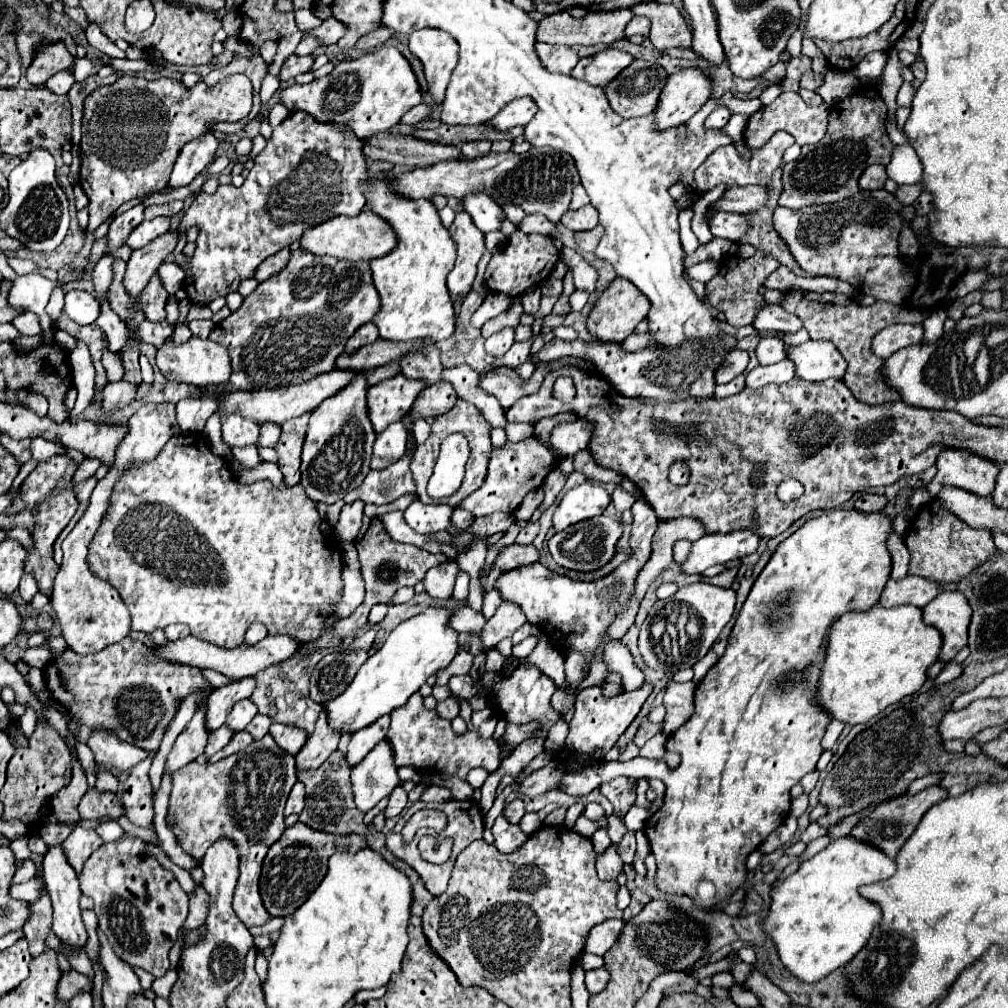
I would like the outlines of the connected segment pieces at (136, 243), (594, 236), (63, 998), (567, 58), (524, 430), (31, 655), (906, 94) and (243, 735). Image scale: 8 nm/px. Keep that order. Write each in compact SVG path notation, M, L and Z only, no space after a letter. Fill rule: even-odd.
M154 218L154 220L144 220L140 226L132 230L132 234L126 238L126 246L132 250L142 248L144 244L152 242L156 236L162 236L170 228L170 218Z
M596 228L596 230L588 230L588 232L578 232L576 234L576 244L578 244L578 248L580 250L584 250L584 252L594 252L594 248L596 248L596 244L600 242L600 236L604 234L602 232L604 228Z
M62 970L62 976L56 986L56 998L60 1002L68 1002L80 992L90 992L90 986L92 982L84 974L78 974L76 970Z
M538 42L536 52L538 52L538 58L548 72L570 74L572 68L576 66L576 62L580 60L578 54L568 46L550 46L550 44Z
M508 422L506 434L508 434L510 442L522 442L522 440L534 436L534 428L530 424L510 424Z
M47 638L43 645L39 647L29 647L25 650L22 660L27 663L30 668L39 668L53 660L56 654L50 650L49 639Z
M904 82L898 91L896 102L900 106L911 106L914 95L915 90L912 84Z
M236 732L234 734L234 738L232 738L232 742L226 746L226 748L222 748L220 752L216 752L214 756L210 756L208 758L208 762L210 764L214 764L214 762L218 762L218 760L222 760L222 758L226 758L226 756L232 756L232 754L236 754L236 750L240 752L240 750L244 750L250 742L252 742L252 736L248 734L248 732ZM236 734L238 734L238 738L236 738Z

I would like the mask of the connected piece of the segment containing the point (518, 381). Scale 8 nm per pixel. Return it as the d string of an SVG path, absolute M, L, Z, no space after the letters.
M550 364L550 366L544 366L544 368L538 368L530 380L522 380L512 368L498 368L494 372L488 372L484 378L480 378L480 388L484 388L488 394L494 394L498 400L500 400L500 406L504 410L512 408L520 398L524 396L530 396L534 392L538 392L540 384L542 384L542 378L560 368L562 364Z

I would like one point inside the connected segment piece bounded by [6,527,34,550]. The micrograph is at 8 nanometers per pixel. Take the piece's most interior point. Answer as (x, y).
(20, 534)

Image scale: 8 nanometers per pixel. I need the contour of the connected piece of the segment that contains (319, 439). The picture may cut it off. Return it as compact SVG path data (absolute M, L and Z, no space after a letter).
M356 376L354 384L348 384L344 392L324 400L310 416L302 450L300 486L306 490L306 496L312 502L334 504L342 500L344 494L358 488L370 472L372 444L376 434L368 420L366 392L366 376Z

